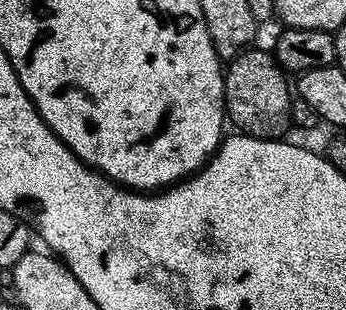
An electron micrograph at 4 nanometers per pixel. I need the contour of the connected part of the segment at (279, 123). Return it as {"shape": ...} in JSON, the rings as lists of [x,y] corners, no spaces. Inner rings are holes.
{"shape":[[[258,48],[242,50],[225,66],[226,115],[229,124],[234,124],[239,134],[272,141],[281,138],[286,128],[291,128],[292,85],[286,82],[287,74],[274,58],[273,52],[266,50],[265,53]]]}

